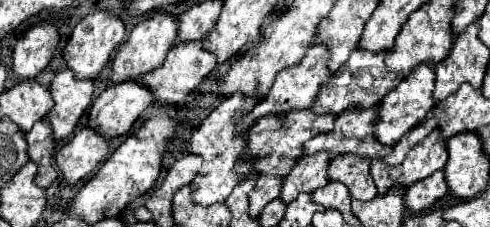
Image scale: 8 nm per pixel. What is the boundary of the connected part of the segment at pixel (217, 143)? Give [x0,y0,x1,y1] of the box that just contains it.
[190,92,260,206]

